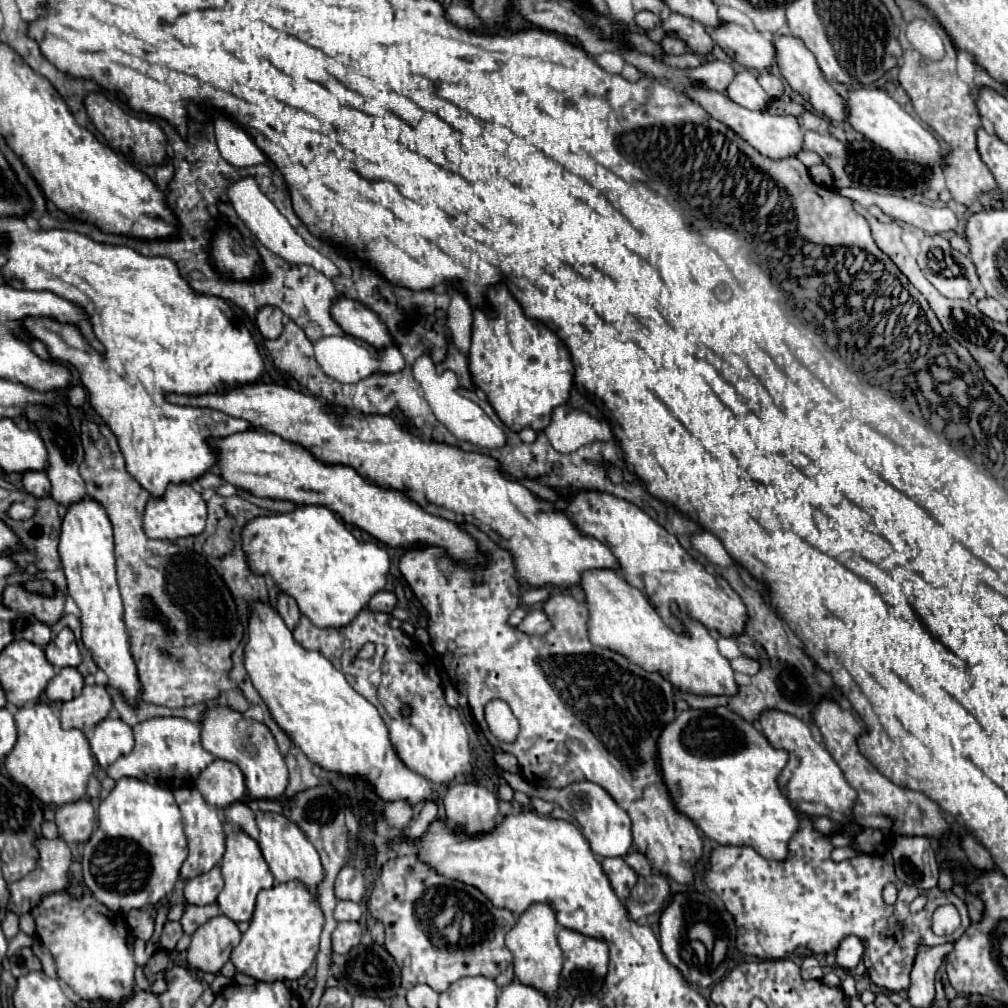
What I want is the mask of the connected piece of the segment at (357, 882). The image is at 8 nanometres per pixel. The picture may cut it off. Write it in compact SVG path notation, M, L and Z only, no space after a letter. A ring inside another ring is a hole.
M342 867L336 877L336 899L350 899L360 903L366 893L364 877L354 867Z

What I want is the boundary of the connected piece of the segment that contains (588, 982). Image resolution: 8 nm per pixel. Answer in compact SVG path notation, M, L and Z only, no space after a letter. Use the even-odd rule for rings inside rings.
M562 929L558 933L558 943L564 955L560 983L568 989L572 997L598 993L604 987L604 979L608 973L608 945L602 939L594 939L594 937L588 937L578 931L570 931L570 929Z

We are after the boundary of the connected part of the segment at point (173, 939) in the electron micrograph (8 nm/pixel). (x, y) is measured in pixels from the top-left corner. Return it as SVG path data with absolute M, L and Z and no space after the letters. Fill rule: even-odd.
M166 922L160 936L160 946L162 949L168 952L173 952L178 939L182 937L182 933L184 933L184 931L182 931L182 927L180 927L179 922Z

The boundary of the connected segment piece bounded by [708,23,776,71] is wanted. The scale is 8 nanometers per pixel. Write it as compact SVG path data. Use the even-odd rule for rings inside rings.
M724 23L720 29L708 31L712 39L742 67L768 69L776 61L776 49L770 39L760 33L750 33L736 23Z

